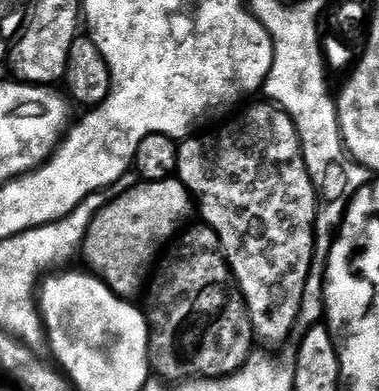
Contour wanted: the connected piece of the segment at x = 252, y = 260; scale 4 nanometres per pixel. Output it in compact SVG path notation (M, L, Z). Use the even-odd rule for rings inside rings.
M249 104L231 122L233 125L225 131L216 153L208 153L204 157L204 145L196 135L179 142L178 180L188 188L189 193L199 195L204 189L204 161L212 165L216 172L212 193L216 198L212 201L212 209L205 211L203 224L215 231L219 248L228 259L228 268L248 305L253 334L268 345L284 345L291 339L300 321L304 296L308 293L308 280L312 277L312 264L316 261L318 194L312 176L308 174L292 116L279 105L263 104Z

